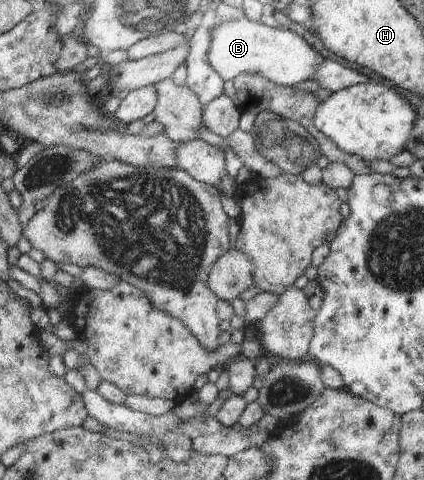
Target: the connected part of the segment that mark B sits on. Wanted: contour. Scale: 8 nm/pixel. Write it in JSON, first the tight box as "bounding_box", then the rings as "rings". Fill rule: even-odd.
{"bounding_box":[208,18,322,87],"rings":[[[245,18],[217,26],[208,52],[208,63],[221,75],[223,82],[233,80],[241,73],[261,73],[275,84],[290,87],[311,79],[322,64],[322,58],[308,38],[281,26],[273,28]]]}

